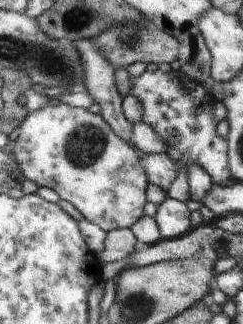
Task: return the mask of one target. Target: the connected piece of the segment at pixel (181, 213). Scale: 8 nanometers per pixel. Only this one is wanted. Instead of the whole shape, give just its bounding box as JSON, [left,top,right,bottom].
[154,197,193,239]

